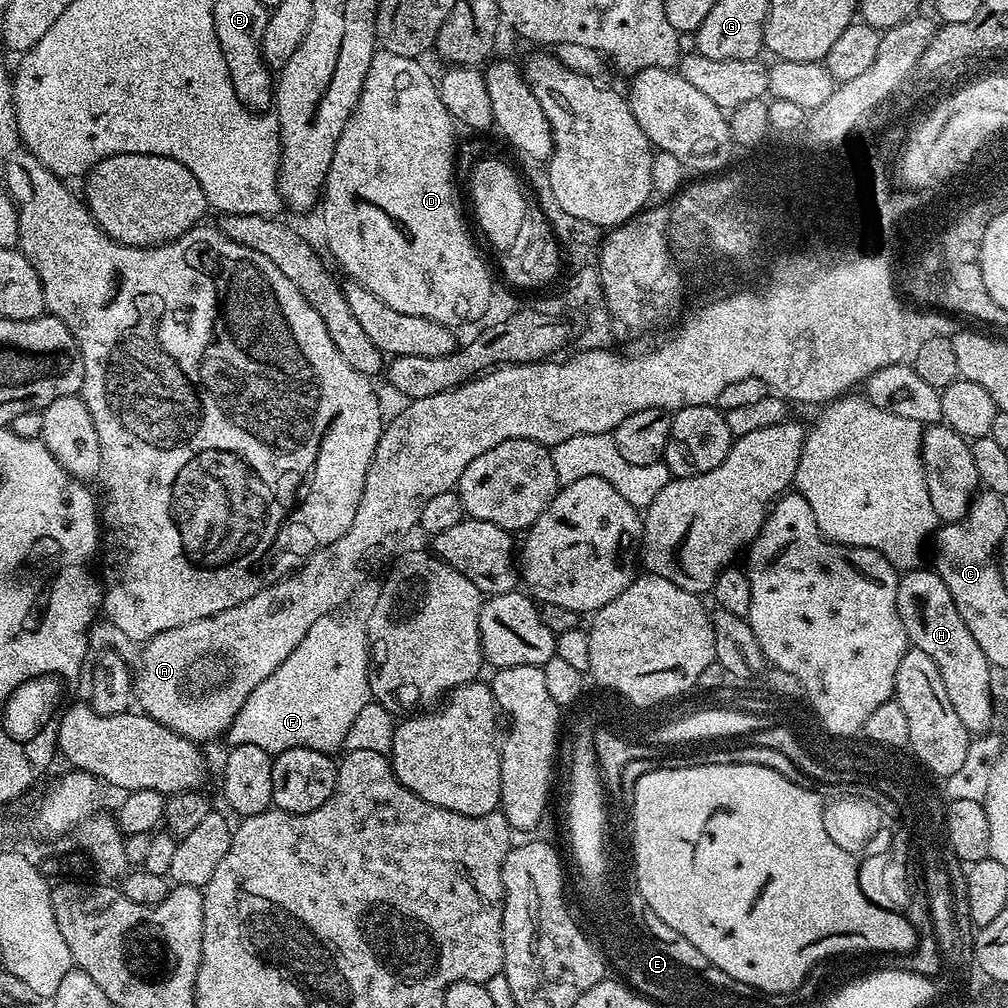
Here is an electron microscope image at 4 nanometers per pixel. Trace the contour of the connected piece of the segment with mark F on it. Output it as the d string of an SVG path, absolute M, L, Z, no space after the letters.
M363 611L352 612L341 620L336 616L339 615L318 618L290 658L266 682L254 686L228 728L229 745L259 746L273 754L291 748L313 748L332 754L343 745L354 718L370 701L368 618Z

